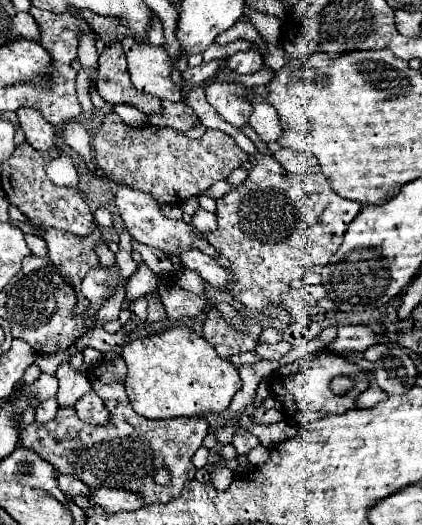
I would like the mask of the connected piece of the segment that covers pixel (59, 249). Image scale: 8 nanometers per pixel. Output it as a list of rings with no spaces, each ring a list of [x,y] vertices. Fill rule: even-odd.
[[[31,220],[27,224],[37,230],[37,234],[47,242],[49,258],[55,266],[61,268],[61,272],[67,276],[67,280],[73,284],[73,288],[81,288],[81,282],[85,274],[99,264],[95,256],[95,244],[99,242],[101,234],[95,228],[89,236],[75,236],[67,230],[59,228],[45,228],[45,226],[33,226]]]

